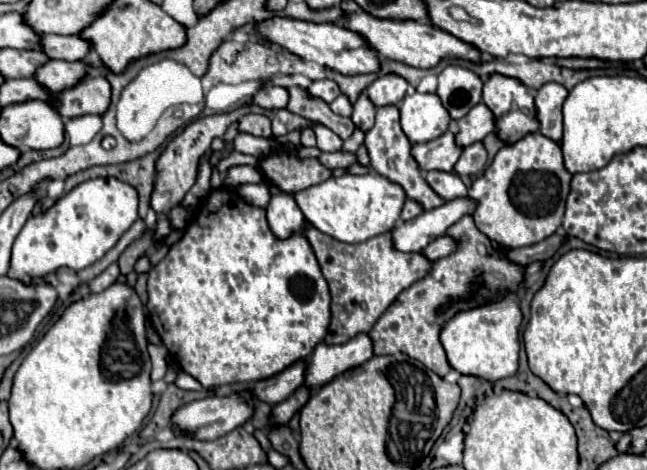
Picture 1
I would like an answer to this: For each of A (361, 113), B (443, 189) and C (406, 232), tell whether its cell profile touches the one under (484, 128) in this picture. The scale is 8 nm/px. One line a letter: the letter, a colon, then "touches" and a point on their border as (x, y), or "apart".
A: apart
B: apart
C: apart

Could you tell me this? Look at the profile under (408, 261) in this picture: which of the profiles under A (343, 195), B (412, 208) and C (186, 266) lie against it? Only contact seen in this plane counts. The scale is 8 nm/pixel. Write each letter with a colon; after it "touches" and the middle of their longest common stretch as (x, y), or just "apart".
A: touches (345, 241)
B: apart
C: touches (325, 281)

